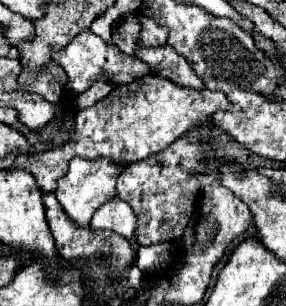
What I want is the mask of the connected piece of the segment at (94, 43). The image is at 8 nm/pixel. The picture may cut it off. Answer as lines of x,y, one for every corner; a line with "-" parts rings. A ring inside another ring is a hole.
90,30
80,32
66,48
54,52
52,60
58,62
66,70
66,74
70,78
70,86
78,94
86,92
94,82
110,82
110,84
122,86
122,84
134,82
140,76
150,74
150,66
146,66
146,62
142,62
136,56
128,56
128,54
120,52
116,46
104,42
100,36
92,34

